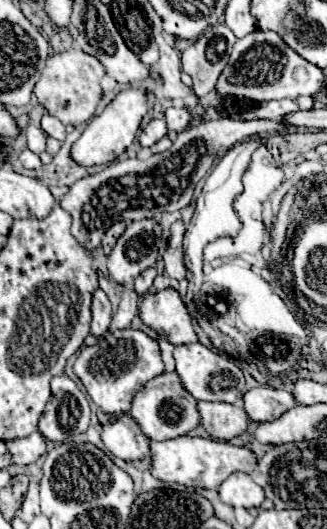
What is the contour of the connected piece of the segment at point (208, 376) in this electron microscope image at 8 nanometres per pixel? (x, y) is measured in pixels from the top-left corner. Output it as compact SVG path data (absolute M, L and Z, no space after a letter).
M199 342L193 344L183 344L183 346L175 346L173 350L173 358L175 358L175 372L179 374L183 388L195 398L195 400L207 400L207 402L229 402L235 404L245 388L245 378L241 368L227 358L221 352L215 352L211 348L205 348Z

